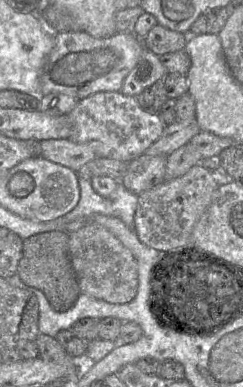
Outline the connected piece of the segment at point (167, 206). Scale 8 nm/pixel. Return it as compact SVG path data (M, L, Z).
M196 164L184 175L164 181L138 195L134 215L134 231L138 239L146 246L160 252L193 245L192 230L209 208L219 186L211 170Z

